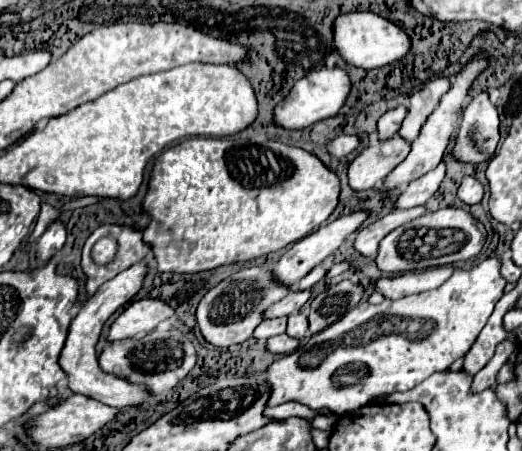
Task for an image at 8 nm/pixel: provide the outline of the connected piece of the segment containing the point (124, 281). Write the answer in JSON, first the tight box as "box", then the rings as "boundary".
{"box":[60,263,148,407],"boundary":[[[136,263],[132,265],[130,269],[122,271],[120,275],[116,275],[114,279],[106,281],[98,291],[96,295],[92,295],[80,309],[80,313],[74,317],[74,323],[72,323],[72,331],[68,331],[68,339],[66,339],[66,345],[60,353],[60,367],[62,371],[66,373],[68,381],[70,381],[70,389],[74,393],[82,393],[82,395],[88,395],[92,399],[98,399],[110,407],[126,407],[126,405],[140,405],[142,399],[144,399],[144,387],[138,387],[134,383],[128,383],[126,379],[120,381],[116,379],[114,375],[108,375],[104,373],[100,367],[98,367],[98,359],[96,359],[96,343],[98,343],[98,337],[100,337],[100,331],[104,327],[104,323],[108,321],[108,317],[122,305],[126,305],[136,293],[138,289],[142,287],[142,281],[144,281],[144,275],[148,271],[148,265],[146,263]]]}

